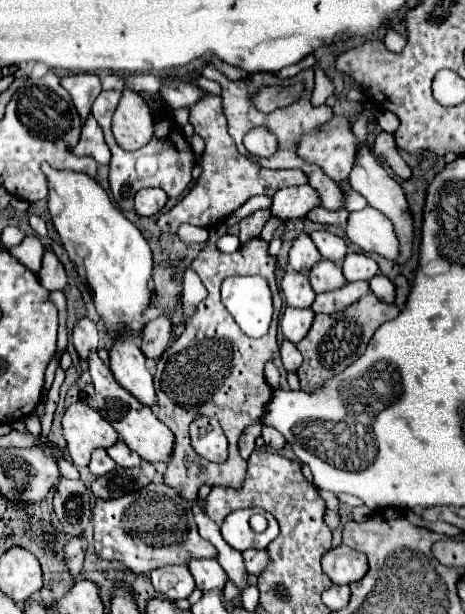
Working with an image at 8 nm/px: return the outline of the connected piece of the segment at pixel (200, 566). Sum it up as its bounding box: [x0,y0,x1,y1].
[187,558,227,590]

